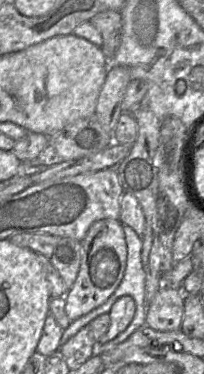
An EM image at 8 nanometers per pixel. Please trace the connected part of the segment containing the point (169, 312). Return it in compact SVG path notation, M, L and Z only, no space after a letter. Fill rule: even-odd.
M162 287L146 311L146 325L150 328L166 332L181 328L185 294L182 290Z

